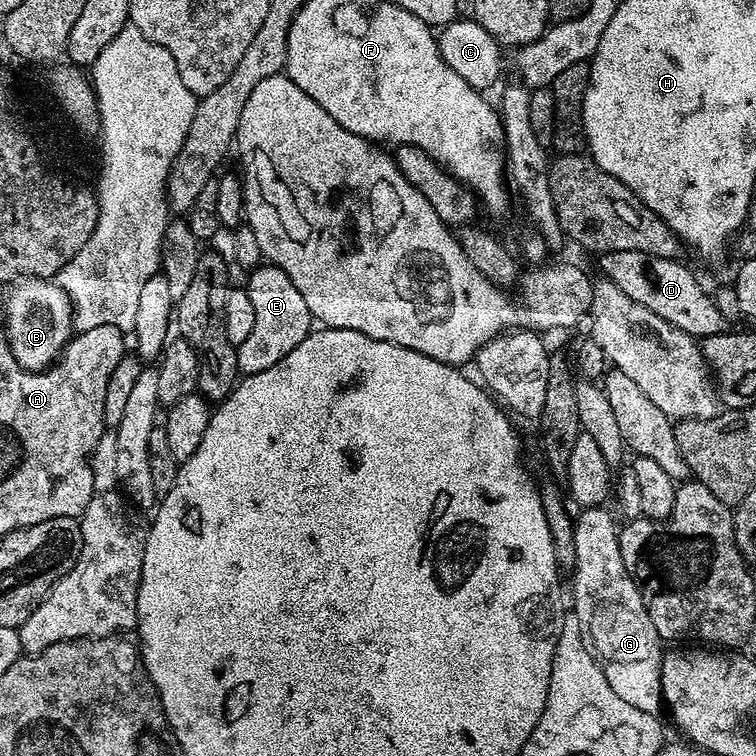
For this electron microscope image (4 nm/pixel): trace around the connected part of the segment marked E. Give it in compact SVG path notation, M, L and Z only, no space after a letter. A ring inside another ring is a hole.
M264 262L251 269L247 273L246 287L250 303L254 306L254 330L246 342L239 344L236 357L241 373L253 376L282 362L282 358L286 358L286 354L290 354L290 350L294 350L294 346L298 346L298 342L305 340L308 333L313 331L314 321L310 306L306 306L294 282L290 282L290 278L286 278L284 271L275 264Z

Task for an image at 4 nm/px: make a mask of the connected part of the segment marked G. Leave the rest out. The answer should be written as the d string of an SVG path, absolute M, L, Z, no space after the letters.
M607 507L583 508L575 517L575 562L572 614L578 618L579 633L590 656L606 675L610 688L644 713L657 715L663 707L661 666L664 641L646 610L640 588L622 559L619 527Z

